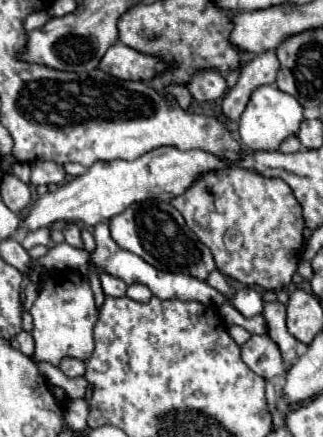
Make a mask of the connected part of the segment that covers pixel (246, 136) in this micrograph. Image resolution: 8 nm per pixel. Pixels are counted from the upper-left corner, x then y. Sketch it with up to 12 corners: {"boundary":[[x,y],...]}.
{"boundary":[[258,86],[240,140],[272,152],[294,136],[304,108],[278,86]]}

